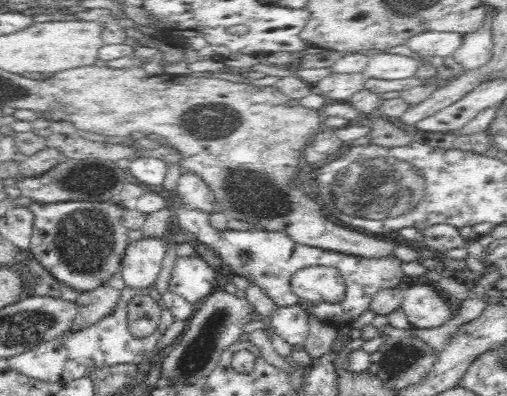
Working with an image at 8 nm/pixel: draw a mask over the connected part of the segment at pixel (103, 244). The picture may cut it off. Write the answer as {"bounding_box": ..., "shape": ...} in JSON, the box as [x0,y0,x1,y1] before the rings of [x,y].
{"bounding_box":[27,200,127,293],"shape":[[[84,200],[49,204],[33,201],[28,207],[33,213],[33,228],[27,251],[38,268],[62,282],[64,287],[80,293],[107,286],[109,278],[119,271],[127,245],[121,204]]]}

